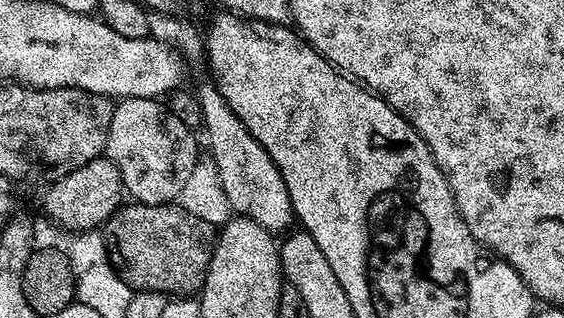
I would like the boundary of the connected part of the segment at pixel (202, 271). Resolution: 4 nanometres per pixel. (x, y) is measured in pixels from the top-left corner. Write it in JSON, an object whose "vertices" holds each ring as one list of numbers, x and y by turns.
{"vertices":[[135,201,125,202,108,218,102,227,107,254,122,281,133,292,159,291,167,297,192,297,201,290,211,261,213,240,217,238,217,228,201,217,194,217,175,202,164,204,144,204]]}

